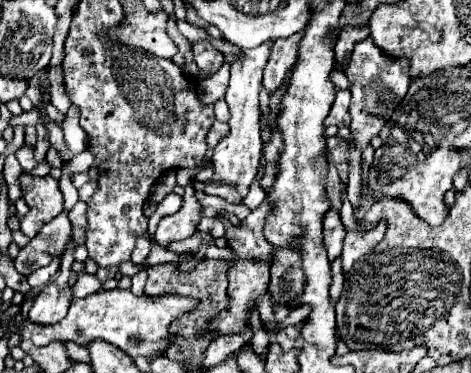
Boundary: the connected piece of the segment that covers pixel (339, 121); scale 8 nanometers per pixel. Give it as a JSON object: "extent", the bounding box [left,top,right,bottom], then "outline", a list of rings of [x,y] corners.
{"extent":[324,88,350,126],"outline":[[[336,88],[336,98],[332,102],[332,112],[328,120],[324,120],[326,126],[348,126],[348,104],[350,104],[350,92]]]}

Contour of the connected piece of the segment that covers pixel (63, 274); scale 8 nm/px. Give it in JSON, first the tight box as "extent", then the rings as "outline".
{"extent":[28,244,74,324],"outline":[[[68,244],[66,252],[60,256],[60,272],[56,278],[52,278],[50,284],[44,286],[44,290],[34,298],[34,304],[28,312],[28,318],[36,324],[56,324],[60,322],[68,312],[70,300],[72,300],[72,290],[68,284],[68,276],[72,274],[70,266],[74,262],[72,258],[74,248]]]}

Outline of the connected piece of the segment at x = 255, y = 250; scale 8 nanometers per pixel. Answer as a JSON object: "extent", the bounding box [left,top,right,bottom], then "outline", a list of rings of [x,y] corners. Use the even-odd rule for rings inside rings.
{"extent":[224,200,274,264],"outline":[[[266,200],[254,212],[250,212],[242,220],[240,226],[226,230],[226,234],[224,234],[226,244],[240,258],[254,260],[254,262],[268,262],[268,264],[274,260],[274,250],[264,240],[264,234],[262,234],[264,216],[268,216],[268,208],[272,208],[272,204],[268,204],[268,200]]]}

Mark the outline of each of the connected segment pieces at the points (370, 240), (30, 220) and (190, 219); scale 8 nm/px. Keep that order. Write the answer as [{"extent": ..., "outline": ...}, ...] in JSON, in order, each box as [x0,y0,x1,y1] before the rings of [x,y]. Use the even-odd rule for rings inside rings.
[{"extent":[342,222,386,272],"outline":[[[384,222],[376,224],[374,230],[368,230],[368,232],[362,230],[360,226],[356,226],[352,232],[348,232],[346,240],[344,240],[344,250],[342,250],[344,272],[348,272],[356,260],[360,260],[366,252],[370,252],[384,238],[384,232],[386,232]]]},{"extent":[20,173,64,238],"outline":[[[23,173],[20,184],[24,200],[30,208],[30,212],[20,218],[20,230],[28,238],[34,238],[46,222],[50,222],[64,210],[62,192],[58,190],[58,181],[50,176],[39,177]]]},{"extent":[152,183,202,248],"outline":[[[189,183],[185,187],[182,208],[176,214],[164,216],[158,222],[158,228],[152,234],[152,240],[166,248],[174,240],[190,238],[196,232],[196,224],[200,220],[202,220],[202,216],[200,216],[200,204],[196,200],[194,187]]]}]

